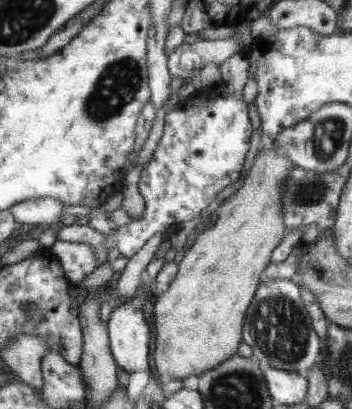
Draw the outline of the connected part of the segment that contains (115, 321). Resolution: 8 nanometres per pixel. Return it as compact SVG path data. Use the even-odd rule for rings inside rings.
M129 300L115 305L106 327L109 352L115 366L127 374L148 370L151 332L141 309Z

